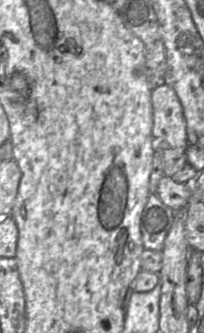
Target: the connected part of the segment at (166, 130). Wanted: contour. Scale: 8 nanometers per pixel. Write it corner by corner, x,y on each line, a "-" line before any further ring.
167,84
151,92
153,107
152,135
158,146
184,149
188,147
186,123
182,105
172,87

